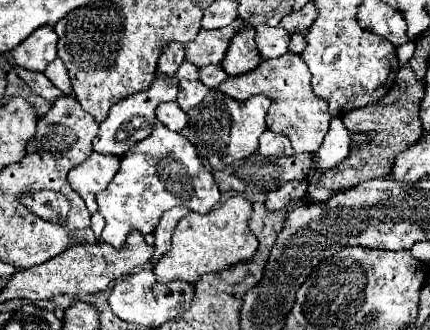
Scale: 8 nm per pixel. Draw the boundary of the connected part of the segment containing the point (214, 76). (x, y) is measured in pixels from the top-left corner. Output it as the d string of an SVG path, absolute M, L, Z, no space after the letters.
M207 66L207 68L201 68L199 72L201 72L201 78L199 78L199 80L201 80L205 86L209 86L209 88L215 88L215 86L219 86L223 80L229 78L227 72L221 70L221 66Z

